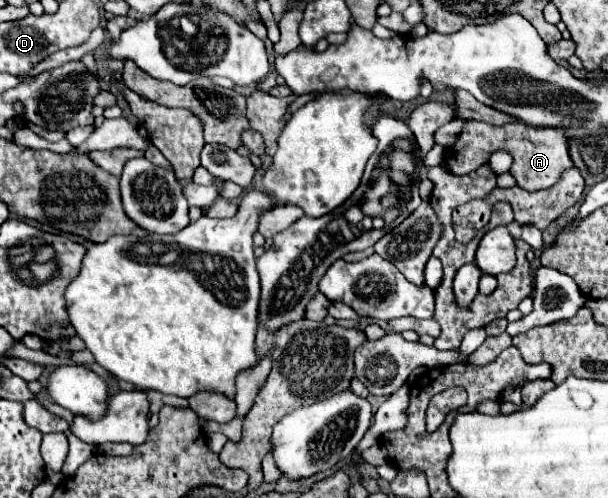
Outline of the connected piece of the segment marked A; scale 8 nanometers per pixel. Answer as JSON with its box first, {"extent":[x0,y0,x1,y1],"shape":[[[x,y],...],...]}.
{"extent":[446,122,572,192],"shape":[[[466,122],[462,134],[458,136],[456,144],[446,150],[446,164],[448,170],[454,170],[454,174],[468,174],[482,164],[488,162],[488,158],[496,150],[506,150],[512,154],[514,162],[510,168],[510,174],[516,178],[518,186],[536,192],[550,188],[554,182],[560,180],[560,174],[566,168],[572,168],[572,160],[568,156],[568,142],[558,128],[536,128],[536,126],[526,126],[522,122],[514,122],[508,126],[488,126],[480,122]]]}

